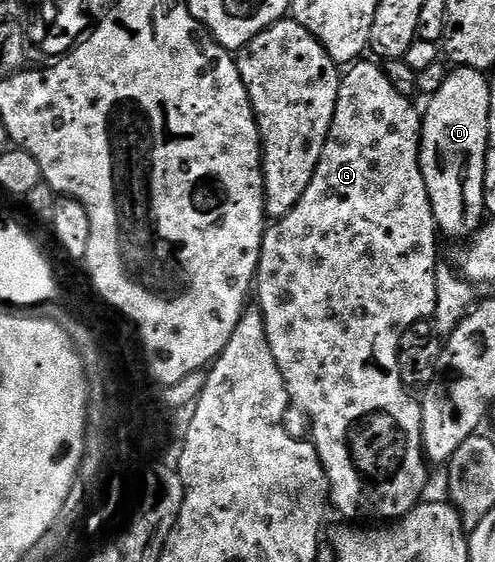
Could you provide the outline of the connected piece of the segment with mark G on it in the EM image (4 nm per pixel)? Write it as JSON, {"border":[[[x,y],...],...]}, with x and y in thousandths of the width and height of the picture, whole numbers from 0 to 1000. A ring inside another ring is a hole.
{"border":[[[725,105],[689,132],[683,146],[683,174],[679,198],[671,205],[671,226],[663,233],[663,247],[655,254],[655,269],[646,269],[646,290],[638,290],[638,311],[630,311],[630,326],[622,326],[622,340],[606,347],[606,361],[582,375],[582,383],[560,388],[539,406],[529,422],[529,445],[517,495],[517,543],[533,560],[533,582],[541,596],[541,617],[549,617],[549,632],[566,653],[578,676],[578,694],[586,698],[588,715],[618,733],[626,747],[624,783],[632,785],[646,810],[646,824],[655,831],[665,854],[669,900],[703,927],[719,923],[760,923],[758,927],[804,925],[842,900],[859,883],[869,838],[861,817],[861,802],[853,783],[853,722],[846,708],[810,678],[804,619],[810,598],[834,577],[875,566],[883,546],[883,489],[885,422],[889,409],[877,395],[873,361],[865,347],[865,333],[853,310],[853,210],[855,203],[836,196],[836,180],[808,169],[800,155],[792,155],[792,141],[784,141],[778,121],[754,107]]]}

